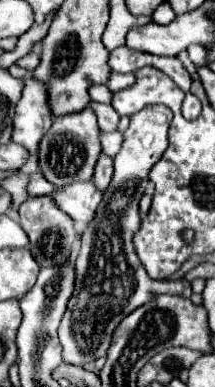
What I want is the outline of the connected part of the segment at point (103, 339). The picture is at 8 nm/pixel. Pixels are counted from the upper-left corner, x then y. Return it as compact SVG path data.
M149 105L131 117L131 125L123 133L123 147L115 155L113 179L103 193L95 219L81 235L81 249L75 263L79 269L79 281L75 281L75 293L59 327L63 363L83 367L99 357L107 357L115 327L155 293L179 293L181 297L191 297L191 283L187 279L151 279L133 245L133 235L141 227L139 199L149 183L151 165L155 165L167 149L169 123L171 111L167 107Z

